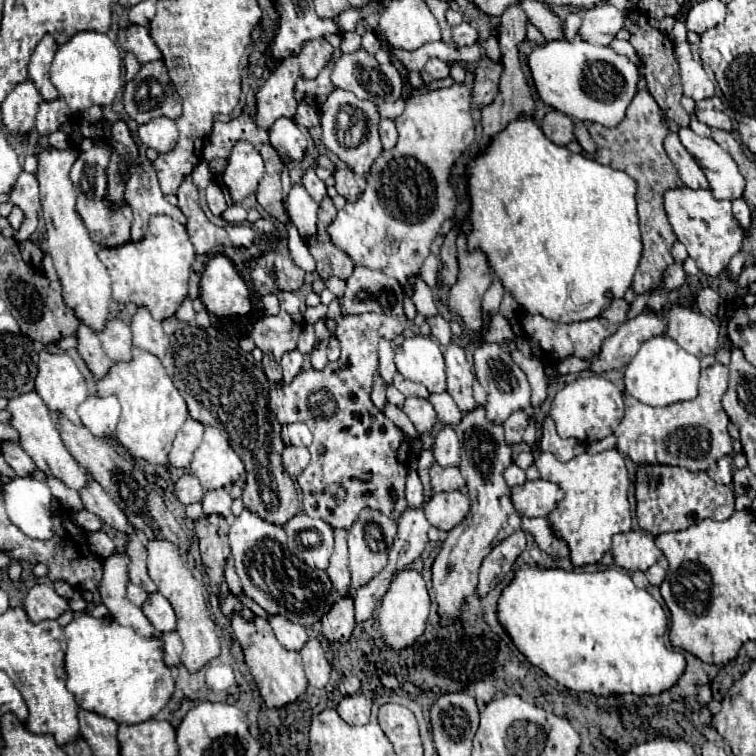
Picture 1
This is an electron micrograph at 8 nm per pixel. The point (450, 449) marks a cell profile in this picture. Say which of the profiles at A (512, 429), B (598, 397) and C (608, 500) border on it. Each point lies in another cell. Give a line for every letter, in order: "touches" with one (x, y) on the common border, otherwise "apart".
A: apart
B: apart
C: apart

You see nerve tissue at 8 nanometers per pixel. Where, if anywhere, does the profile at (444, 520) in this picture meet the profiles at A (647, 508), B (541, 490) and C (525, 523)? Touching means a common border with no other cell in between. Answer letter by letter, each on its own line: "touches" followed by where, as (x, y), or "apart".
A: apart
B: apart
C: touches (464, 517)

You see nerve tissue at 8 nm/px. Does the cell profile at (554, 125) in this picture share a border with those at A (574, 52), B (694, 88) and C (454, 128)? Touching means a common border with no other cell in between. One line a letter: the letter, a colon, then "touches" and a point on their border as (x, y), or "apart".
A: touches (563, 113)
B: apart
C: apart

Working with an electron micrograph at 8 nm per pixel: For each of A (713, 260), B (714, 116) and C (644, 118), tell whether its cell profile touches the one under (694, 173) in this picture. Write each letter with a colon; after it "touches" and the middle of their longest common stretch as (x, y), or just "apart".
A: touches (695, 189)
B: apart
C: touches (671, 160)

